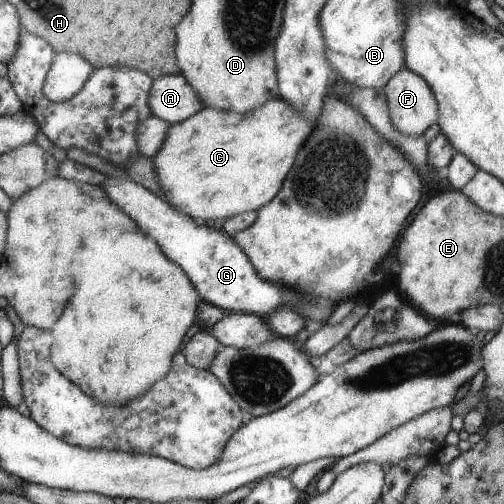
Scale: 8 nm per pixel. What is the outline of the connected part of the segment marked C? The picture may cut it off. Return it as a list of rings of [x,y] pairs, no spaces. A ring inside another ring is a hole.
[[[271,96],[263,108],[235,114],[215,108],[202,107],[196,114],[168,126],[165,139],[151,157],[153,172],[167,204],[198,224],[212,221],[212,228],[221,230],[225,220],[257,211],[275,197],[293,165],[296,153],[317,126],[317,118],[305,118],[279,96]]]

